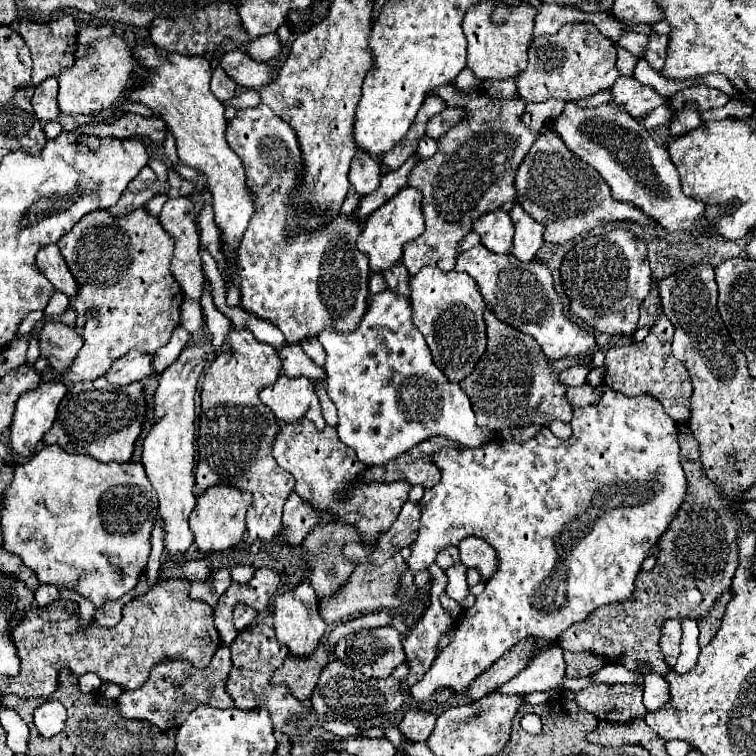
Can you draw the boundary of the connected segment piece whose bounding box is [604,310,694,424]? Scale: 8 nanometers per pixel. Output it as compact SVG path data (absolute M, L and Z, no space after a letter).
M660 310L660 318L654 322L650 334L642 342L634 342L628 346L614 346L606 352L604 364L608 372L604 376L604 382L616 392L622 392L626 396L638 396L650 392L654 398L660 400L660 404L674 418L674 422L684 424L690 418L690 396L694 388L690 384L690 376L686 376L684 364L676 356L672 356L670 350L672 334L674 328Z

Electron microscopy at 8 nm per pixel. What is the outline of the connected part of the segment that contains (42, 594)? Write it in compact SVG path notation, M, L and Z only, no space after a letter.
M40 584L38 590L36 590L36 604L38 604L40 608L48 606L50 602L54 602L54 600L58 600L58 598L60 598L60 596L58 596L58 588L54 588L52 584Z

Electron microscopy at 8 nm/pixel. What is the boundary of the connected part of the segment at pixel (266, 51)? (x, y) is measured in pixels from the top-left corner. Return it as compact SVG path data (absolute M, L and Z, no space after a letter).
M278 34L260 36L248 44L246 52L258 62L270 62L282 54L282 42L280 42Z

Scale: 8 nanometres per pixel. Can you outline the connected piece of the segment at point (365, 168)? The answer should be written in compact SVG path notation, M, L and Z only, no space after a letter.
M360 148L354 154L352 160L352 174L350 174L350 184L354 186L356 194L366 196L372 190L378 188L380 182L380 166L372 156L366 156Z

